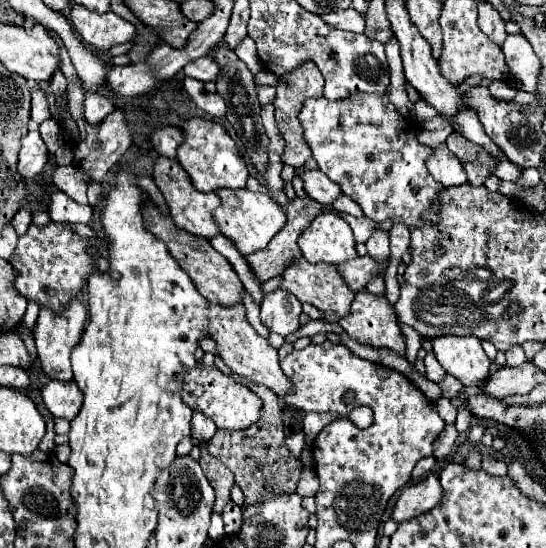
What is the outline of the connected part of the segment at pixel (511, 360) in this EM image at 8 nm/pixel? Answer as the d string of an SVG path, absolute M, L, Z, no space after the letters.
M514 345L514 347L510 347L510 349L506 351L506 365L508 365L508 367L518 367L518 365L522 365L524 361L526 361L526 355L524 355L524 351L522 351L520 345Z

